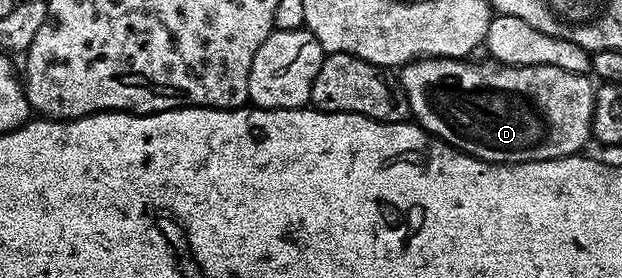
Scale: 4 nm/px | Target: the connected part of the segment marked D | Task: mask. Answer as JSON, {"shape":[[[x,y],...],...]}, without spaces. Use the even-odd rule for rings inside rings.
{"shape":[[[426,56],[423,60],[413,60],[403,65],[399,69],[398,79],[410,102],[410,113],[415,123],[460,152],[491,164],[557,160],[583,153],[587,149],[584,147],[588,140],[593,139],[592,115],[596,105],[596,88],[587,75],[558,70],[558,66],[515,68],[509,64],[487,63],[479,64],[476,58],[451,60],[441,56]]]}

